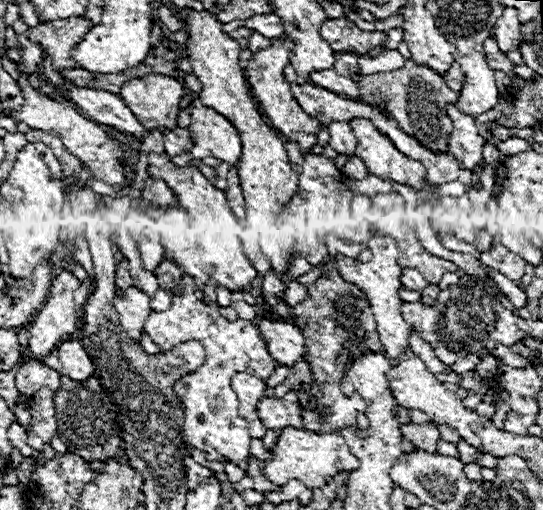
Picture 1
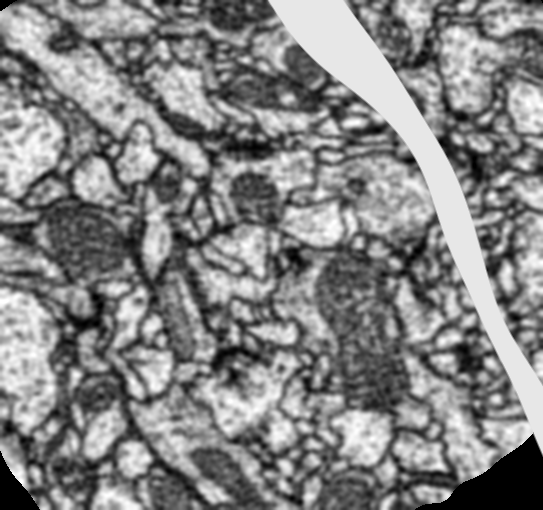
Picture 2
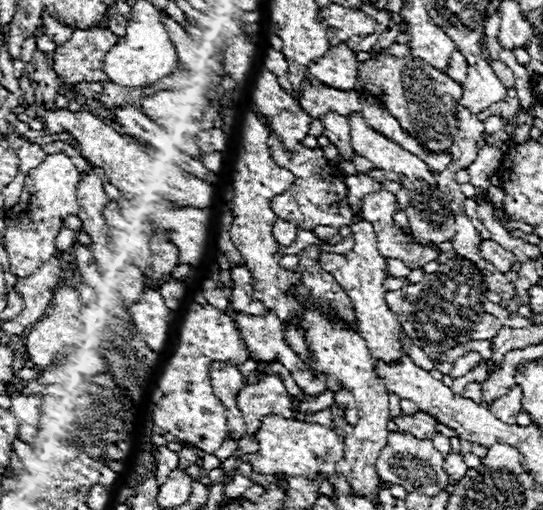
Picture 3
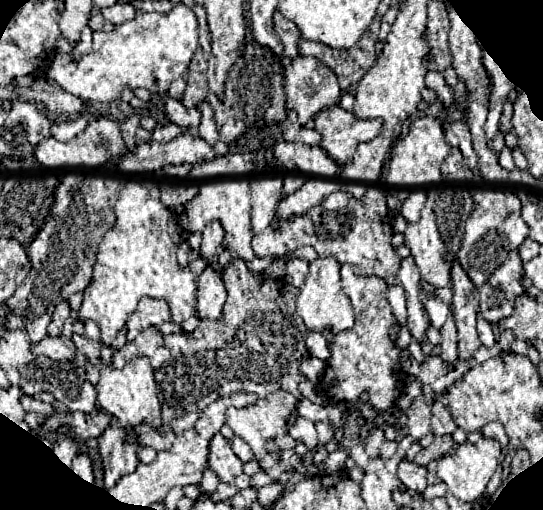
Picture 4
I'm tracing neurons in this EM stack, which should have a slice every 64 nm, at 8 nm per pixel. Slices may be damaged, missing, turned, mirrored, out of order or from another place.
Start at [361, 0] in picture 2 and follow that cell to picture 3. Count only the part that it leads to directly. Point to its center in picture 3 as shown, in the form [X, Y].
[458, 65]

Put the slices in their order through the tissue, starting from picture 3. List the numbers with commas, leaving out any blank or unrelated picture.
3, 1, 4, 2

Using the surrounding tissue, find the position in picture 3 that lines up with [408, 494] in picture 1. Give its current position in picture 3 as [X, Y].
[395, 485]

